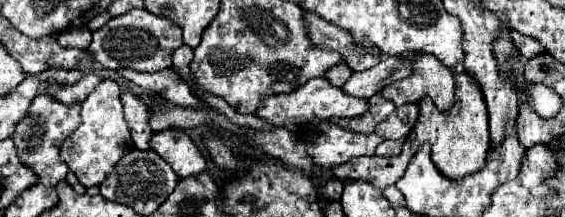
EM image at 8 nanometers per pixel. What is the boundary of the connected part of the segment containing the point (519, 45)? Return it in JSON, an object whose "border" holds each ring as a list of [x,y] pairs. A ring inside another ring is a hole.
{"border":[[[511,32],[511,36],[513,36],[513,42],[515,42],[515,48],[519,50],[519,54],[523,58],[533,58],[533,56],[537,56],[537,52],[543,50],[539,46],[539,42],[537,40],[531,40],[529,36],[521,36],[519,32]]]}

